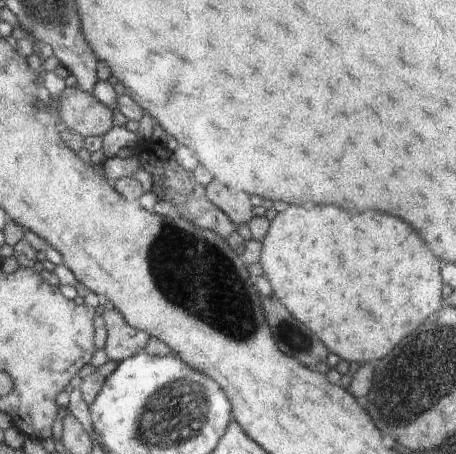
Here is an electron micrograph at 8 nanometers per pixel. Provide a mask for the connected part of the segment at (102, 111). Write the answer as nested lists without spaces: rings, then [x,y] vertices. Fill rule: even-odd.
[[[67,87],[60,96],[65,125],[86,136],[104,136],[114,128],[114,109],[96,98],[95,93]]]

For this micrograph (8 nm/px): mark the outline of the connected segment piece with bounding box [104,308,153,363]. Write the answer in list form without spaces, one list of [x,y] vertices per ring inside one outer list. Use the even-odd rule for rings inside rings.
[[[116,308],[104,312],[104,317],[108,330],[105,348],[111,360],[122,363],[146,351],[153,337],[150,332],[134,328]]]

